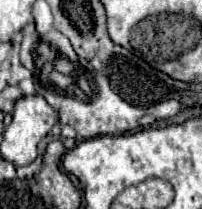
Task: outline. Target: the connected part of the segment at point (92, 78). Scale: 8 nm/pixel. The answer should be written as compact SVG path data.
M50 30L46 36L40 36L38 32L24 34L20 46L20 62L38 78L36 92L42 94L46 102L56 108L56 112L60 114L60 122L72 126L82 138L126 134L138 126L138 118L146 112L152 112L158 118L170 118L180 112L180 104L176 100L166 100L150 110L126 104L116 92L112 92L108 80L102 78L88 60L78 58L72 44L56 30Z

